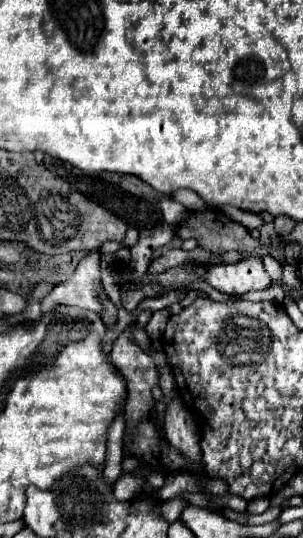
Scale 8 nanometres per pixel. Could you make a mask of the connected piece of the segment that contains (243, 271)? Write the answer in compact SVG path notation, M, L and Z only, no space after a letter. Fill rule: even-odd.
M248 256L236 264L210 266L204 280L222 294L244 294L250 290L266 290L270 286L260 256Z

